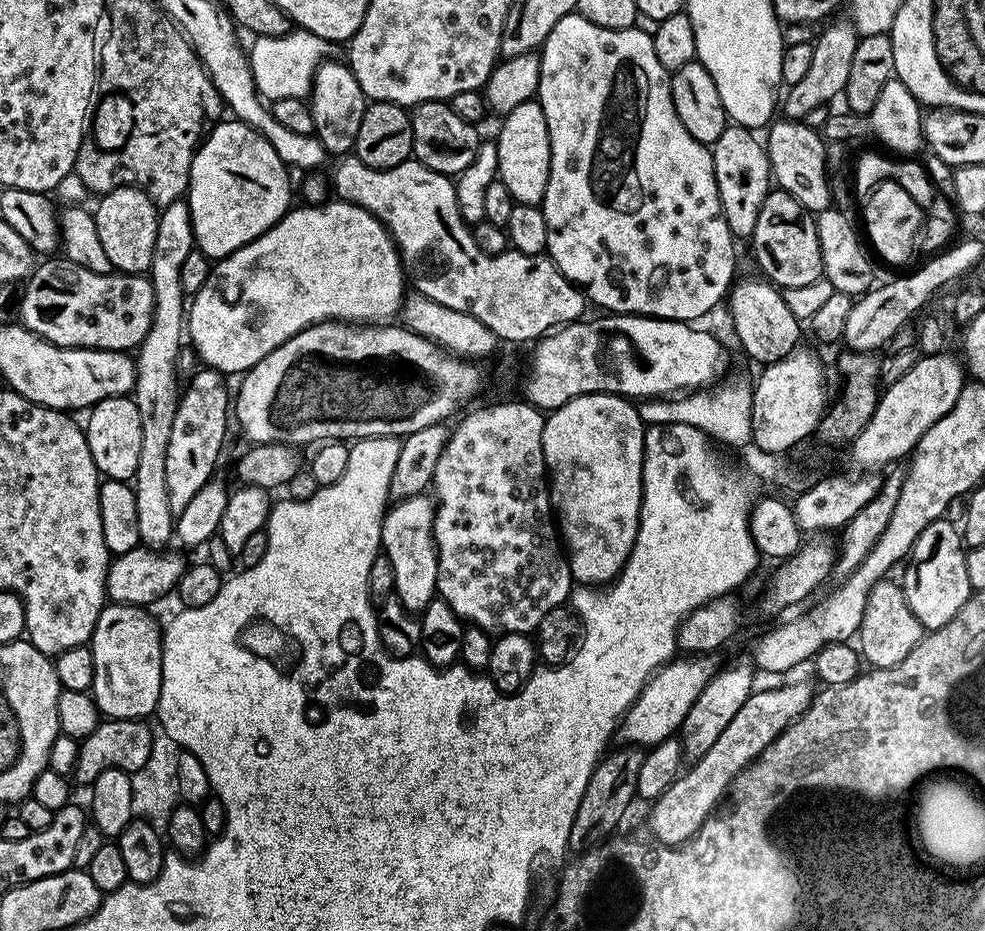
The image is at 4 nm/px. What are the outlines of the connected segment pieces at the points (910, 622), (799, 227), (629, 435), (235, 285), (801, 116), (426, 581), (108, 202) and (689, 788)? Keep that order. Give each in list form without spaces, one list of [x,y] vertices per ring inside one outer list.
[[[892,578],[879,580],[868,592],[868,605],[860,623],[858,633],[858,651],[865,665],[872,668],[889,668],[898,666],[902,658],[914,647],[918,646],[920,637],[925,635],[926,629],[920,625],[904,602],[904,589]]]
[[[769,191],[767,198],[762,202],[762,210],[758,210],[758,223],[754,226],[750,244],[752,244],[752,256],[756,259],[757,266],[765,272],[761,273],[781,290],[810,286],[811,283],[823,277],[822,246],[818,246],[816,217],[796,201],[789,192]]]
[[[611,392],[574,398],[547,413],[542,430],[542,454],[558,532],[566,549],[572,579],[580,586],[607,586],[624,568],[640,529],[644,429],[637,405]]]
[[[339,198],[322,204],[305,203],[303,207],[293,207],[254,242],[224,257],[213,267],[212,276],[206,278],[206,286],[193,293],[195,301],[186,312],[186,332],[191,347],[207,367],[223,374],[243,374],[266,358],[270,350],[311,324],[343,320],[375,326],[391,321],[392,315],[401,311],[406,299],[406,273],[383,222],[370,210]]]
[[[833,19],[828,29],[821,34],[817,40],[814,40],[812,49],[814,50],[814,59],[810,61],[810,67],[806,69],[806,75],[798,82],[794,82],[783,93],[782,112],[790,120],[799,120],[801,122],[810,114],[810,110],[818,110],[818,106],[823,104],[831,105],[832,99],[839,97],[846,86],[846,78],[850,78],[850,65],[854,59],[854,50],[858,33],[856,27],[852,25],[851,19],[844,20]]]
[[[431,495],[408,496],[395,501],[385,511],[380,524],[380,547],[383,555],[390,558],[394,566],[394,594],[413,614],[424,611],[431,600],[437,599],[436,579],[438,578],[438,558],[434,539],[434,514],[436,502]]]
[[[129,186],[127,188],[115,188],[112,192],[105,192],[99,197],[100,205],[94,208],[96,229],[98,238],[106,250],[106,258],[110,258],[113,269],[120,274],[144,274],[152,267],[154,258],[154,238],[158,238],[158,205],[156,205],[148,193],[142,188]]]
[[[804,680],[797,684],[784,684],[781,688],[768,688],[765,692],[753,691],[742,710],[730,718],[726,730],[722,730],[716,741],[691,765],[692,769],[689,772],[687,769],[651,805],[648,828],[657,836],[655,839],[664,846],[679,846],[695,836],[704,821],[717,809],[716,803],[724,790],[726,794],[726,789],[742,769],[761,756],[766,746],[770,746],[801,714],[807,712],[813,699],[814,688]]]

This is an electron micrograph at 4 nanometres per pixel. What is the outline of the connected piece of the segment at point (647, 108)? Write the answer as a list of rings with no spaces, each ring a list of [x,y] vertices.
[[[573,14],[562,18],[562,22],[558,22],[558,26],[554,26],[554,30],[550,30],[550,34],[546,38],[544,47],[539,49],[540,57],[540,91],[538,93],[538,102],[542,106],[542,114],[546,114],[546,126],[550,134],[550,178],[546,182],[546,194],[544,195],[543,209],[546,218],[546,226],[548,227],[548,250],[547,255],[554,261],[560,271],[567,280],[579,286],[586,293],[587,299],[592,300],[600,307],[600,310],[607,310],[612,314],[627,314],[630,316],[652,316],[655,320],[683,320],[685,322],[696,322],[699,316],[704,316],[716,303],[723,301],[729,295],[730,289],[734,283],[732,275],[736,272],[736,244],[737,241],[732,235],[730,226],[726,222],[723,212],[720,210],[720,195],[718,194],[718,182],[714,174],[714,162],[709,145],[698,142],[690,134],[690,130],[686,130],[686,126],[682,126],[682,118],[678,118],[678,114],[674,110],[674,102],[672,101],[672,82],[670,73],[662,66],[662,62],[658,62],[658,54],[654,54],[654,42],[651,35],[646,31],[643,32],[640,26],[633,26],[626,30],[606,30],[602,26],[594,26],[594,22],[586,22],[586,18],[582,18],[579,14]]]

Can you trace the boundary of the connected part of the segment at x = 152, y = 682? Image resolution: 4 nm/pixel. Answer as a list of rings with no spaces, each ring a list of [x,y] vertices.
[[[109,603],[98,614],[90,641],[94,682],[90,695],[101,717],[110,720],[144,720],[158,706],[162,690],[162,624],[139,604]]]

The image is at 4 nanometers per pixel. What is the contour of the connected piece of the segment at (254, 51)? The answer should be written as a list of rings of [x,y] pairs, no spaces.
[[[293,30],[284,36],[256,36],[250,44],[250,63],[256,90],[265,101],[282,98],[304,98],[312,91],[320,65],[330,48],[329,41],[303,30]]]

